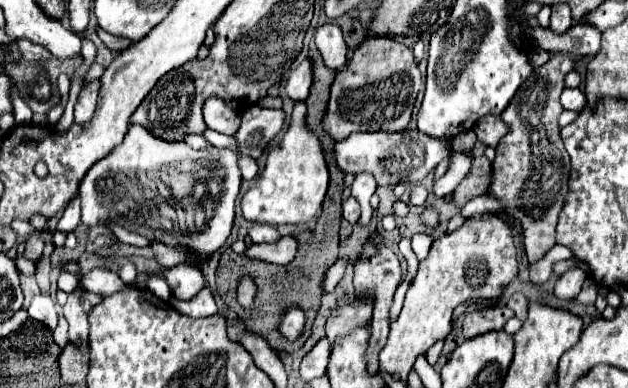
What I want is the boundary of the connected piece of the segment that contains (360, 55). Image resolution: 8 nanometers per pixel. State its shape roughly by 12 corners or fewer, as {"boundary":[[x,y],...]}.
{"boundary":[[365,39],[331,85],[323,127],[401,131],[421,73],[409,47]]}

